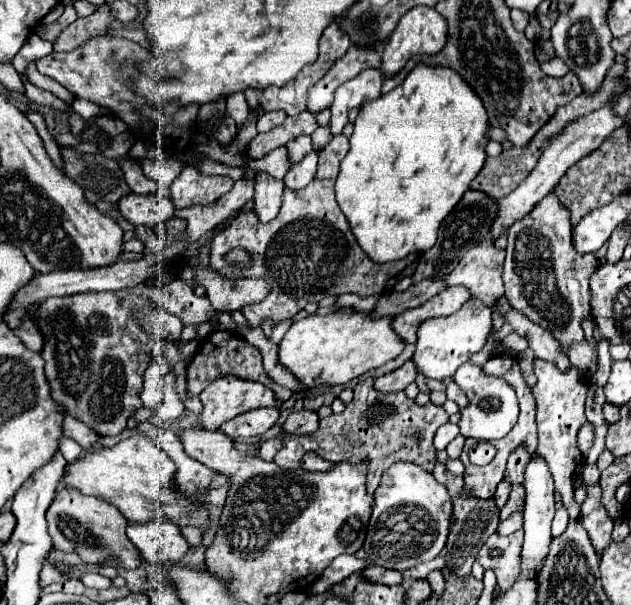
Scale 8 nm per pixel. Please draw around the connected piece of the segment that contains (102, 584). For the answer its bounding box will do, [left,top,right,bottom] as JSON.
[81,574,111,588]

